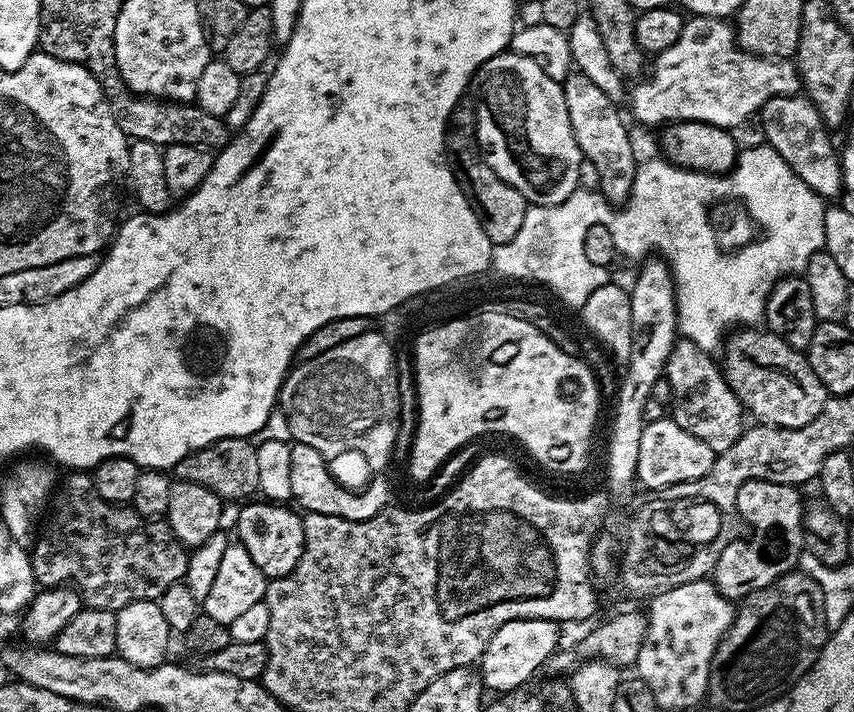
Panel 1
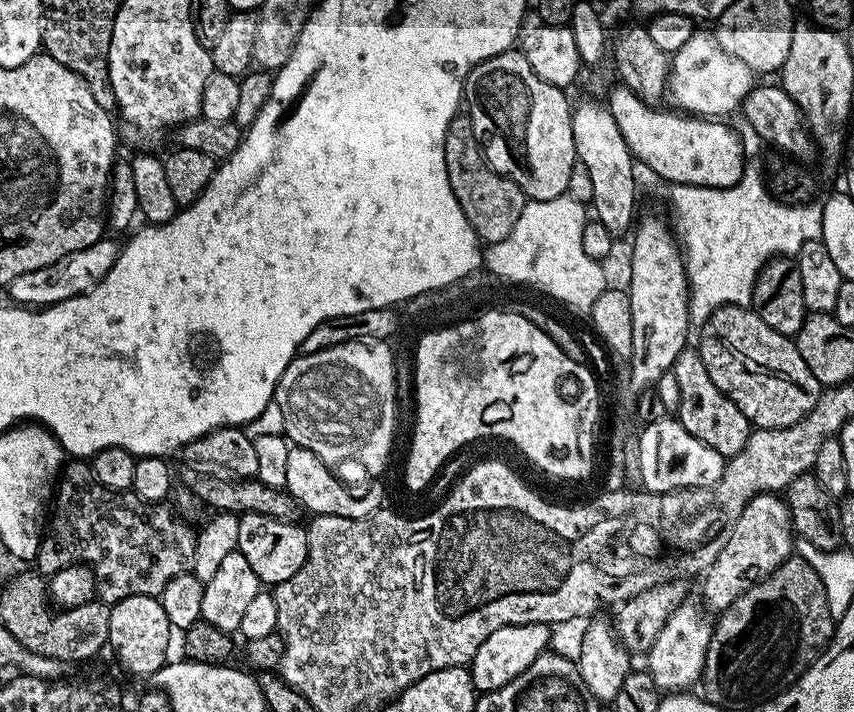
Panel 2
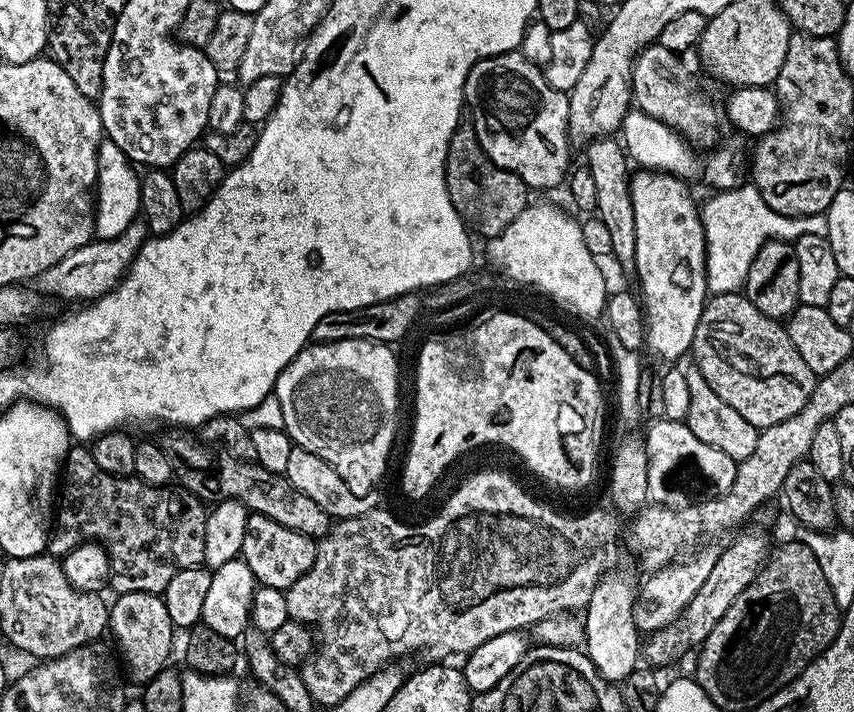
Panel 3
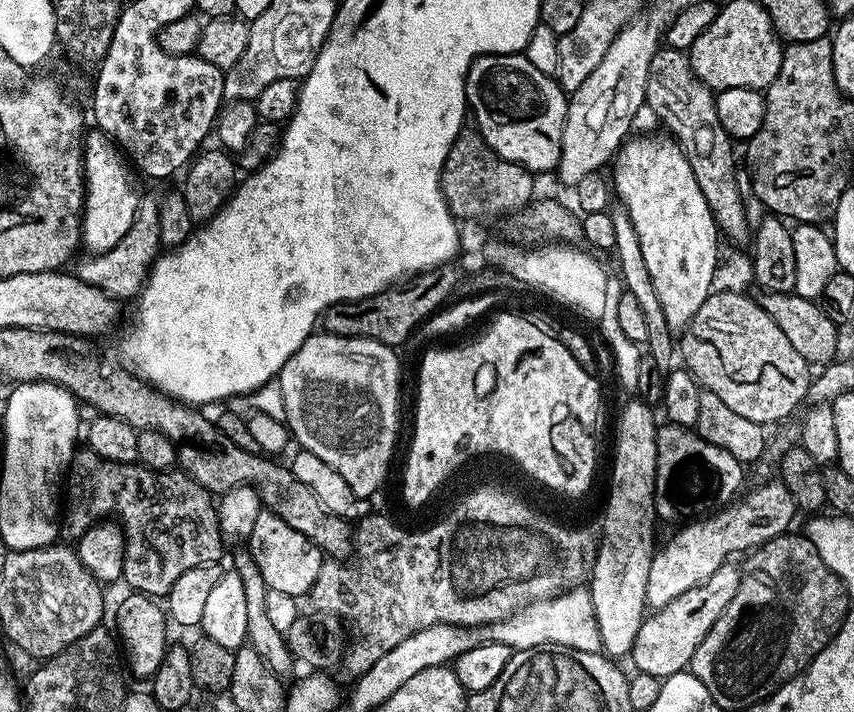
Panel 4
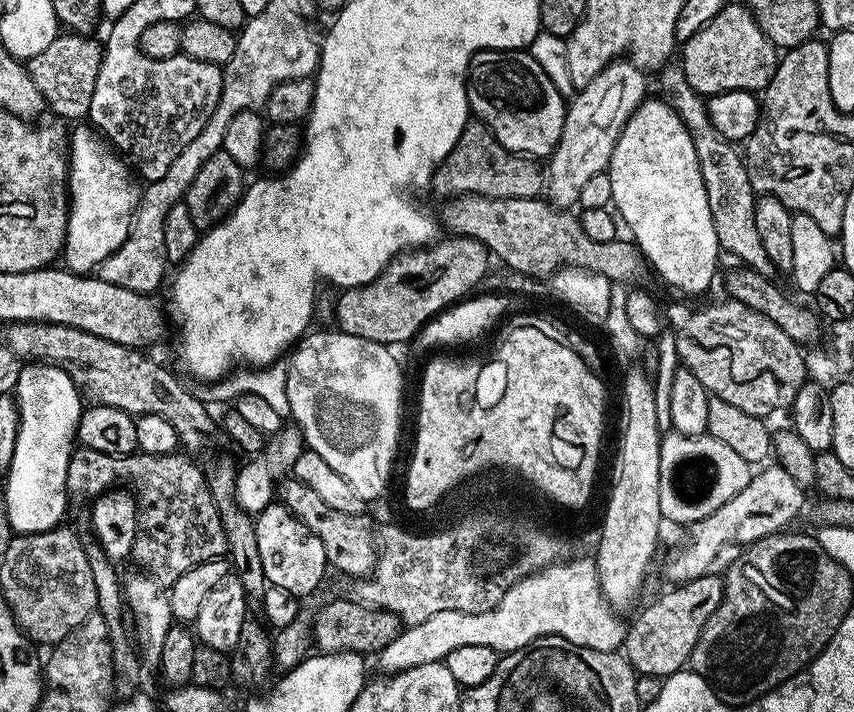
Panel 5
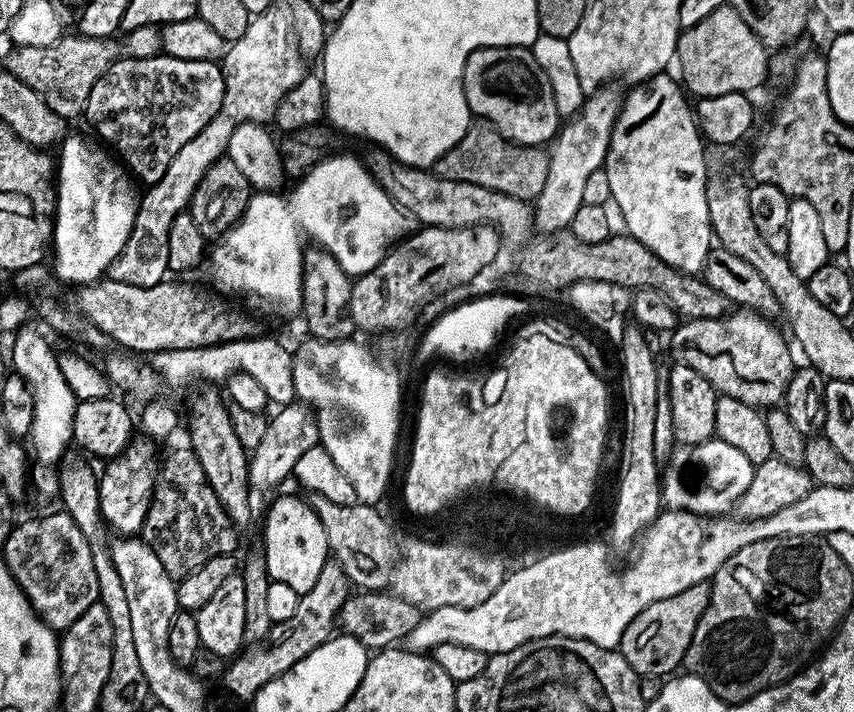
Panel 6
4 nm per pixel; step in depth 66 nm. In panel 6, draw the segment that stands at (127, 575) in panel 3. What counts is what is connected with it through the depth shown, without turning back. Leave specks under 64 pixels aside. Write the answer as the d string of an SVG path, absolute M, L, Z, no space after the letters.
M184 448L159 465L155 492L142 529L142 539L158 554L159 561L173 578L189 576L198 566L210 562L210 558L231 556L237 551L238 529L207 481L198 458Z

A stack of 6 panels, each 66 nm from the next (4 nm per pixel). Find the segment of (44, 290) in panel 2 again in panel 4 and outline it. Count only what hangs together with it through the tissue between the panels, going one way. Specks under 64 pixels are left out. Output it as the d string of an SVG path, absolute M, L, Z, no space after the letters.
M141 195L138 202L138 210L134 210L134 222L130 222L130 230L110 246L110 250L99 254L85 255L85 260L74 269L74 275L82 282L102 290L107 296L121 298L120 296L135 297L144 287L144 281L148 279L148 272L152 268L153 261L162 251L162 245L158 238L158 206L159 199L154 195Z

